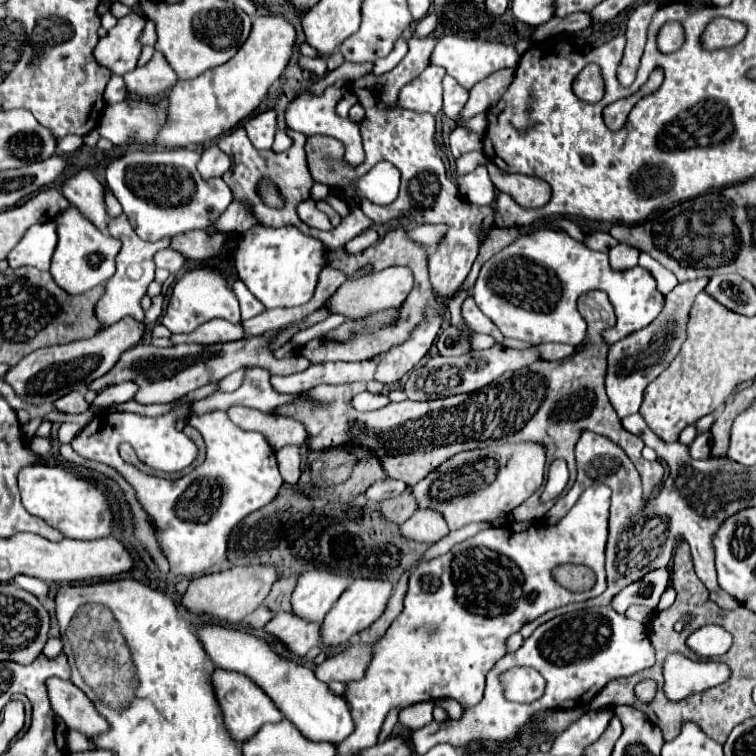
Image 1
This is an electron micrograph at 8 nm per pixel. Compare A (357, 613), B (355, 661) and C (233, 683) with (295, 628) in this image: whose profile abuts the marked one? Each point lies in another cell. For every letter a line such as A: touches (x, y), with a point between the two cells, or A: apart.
A: touches (319, 634)
B: apart
C: apart

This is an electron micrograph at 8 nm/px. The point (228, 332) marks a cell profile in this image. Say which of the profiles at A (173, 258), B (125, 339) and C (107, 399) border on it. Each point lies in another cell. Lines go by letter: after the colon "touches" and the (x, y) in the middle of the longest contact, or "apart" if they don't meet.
A: apart
B: apart
C: apart

